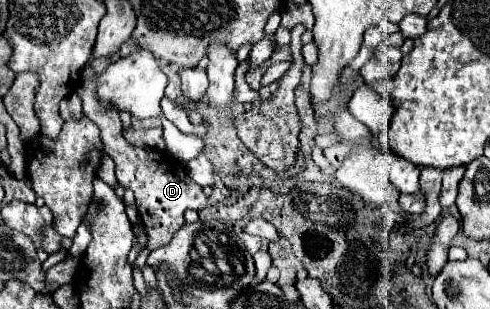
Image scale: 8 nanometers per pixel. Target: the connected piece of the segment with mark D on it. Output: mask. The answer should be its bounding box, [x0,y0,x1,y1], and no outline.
[76,77,208,251]

